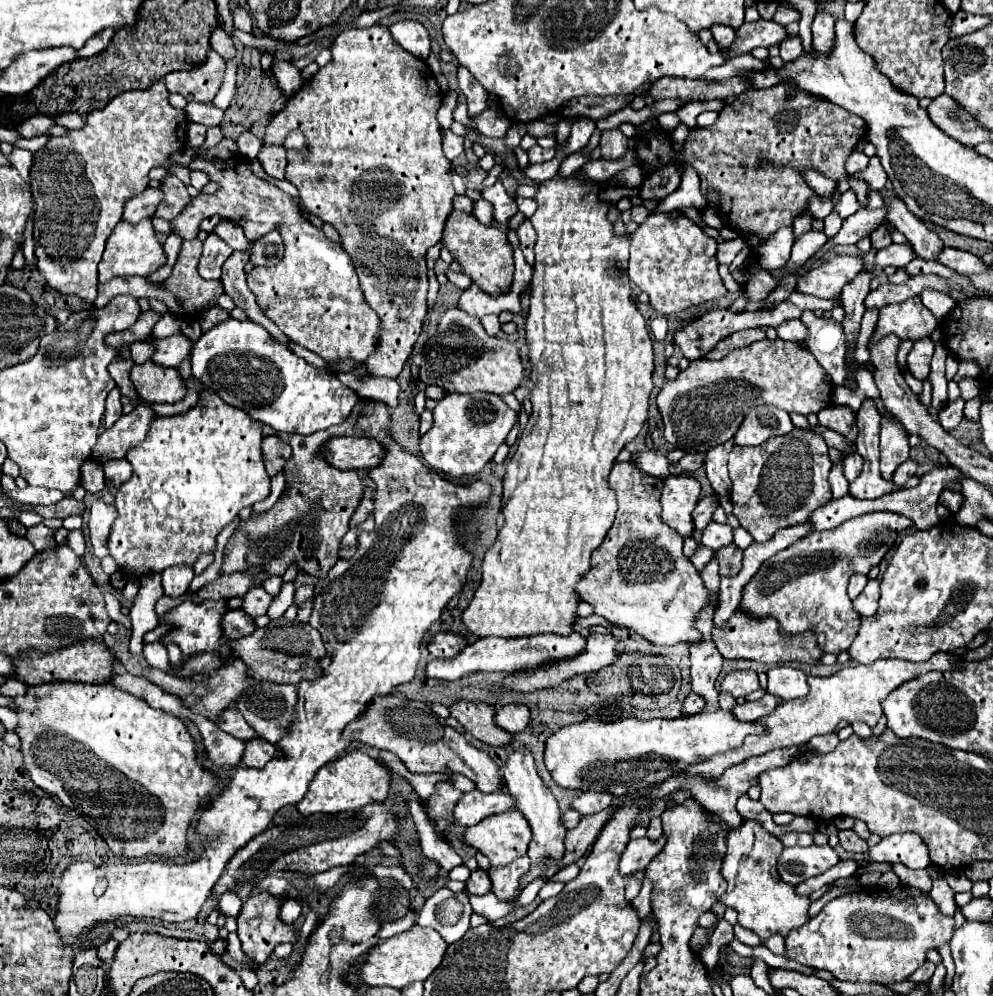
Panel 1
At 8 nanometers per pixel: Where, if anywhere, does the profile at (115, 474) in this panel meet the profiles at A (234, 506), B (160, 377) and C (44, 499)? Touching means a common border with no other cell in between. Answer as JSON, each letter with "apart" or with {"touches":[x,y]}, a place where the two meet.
{"A":{"touches":[131,472]},"B":"apart","C":"apart"}

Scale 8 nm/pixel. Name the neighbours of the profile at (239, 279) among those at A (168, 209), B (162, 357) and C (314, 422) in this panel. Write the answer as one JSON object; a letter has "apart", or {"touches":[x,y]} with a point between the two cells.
{"A":"apart","B":"apart","C":{"touches":[267,331]}}

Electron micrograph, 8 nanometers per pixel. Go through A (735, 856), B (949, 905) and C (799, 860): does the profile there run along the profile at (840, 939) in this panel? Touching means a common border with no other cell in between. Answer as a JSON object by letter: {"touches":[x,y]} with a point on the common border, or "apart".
{"A":{"touches":[795,927]},"B":{"touches":[938,907]},"C":"apart"}

